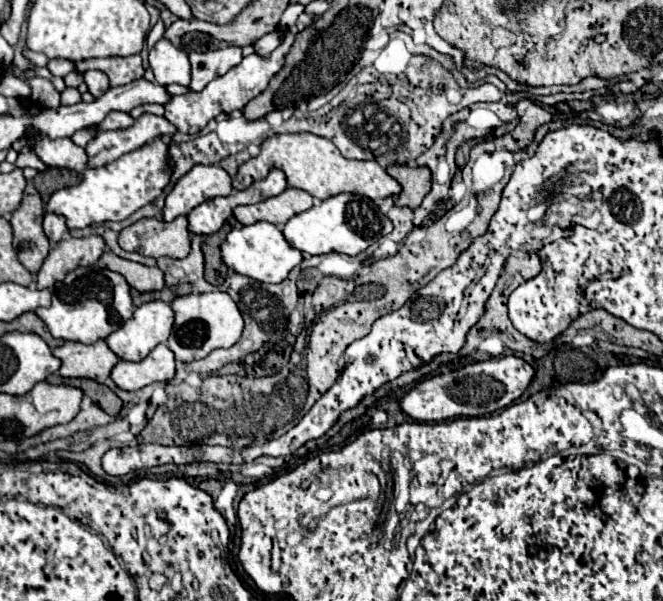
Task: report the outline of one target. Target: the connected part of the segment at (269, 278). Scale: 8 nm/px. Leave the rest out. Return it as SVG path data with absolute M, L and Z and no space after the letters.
M256 221L254 225L232 229L228 233L228 237L222 243L222 259L230 269L234 269L240 275L252 277L262 283L280 283L296 265L300 265L302 253L284 239L280 227L268 221Z

